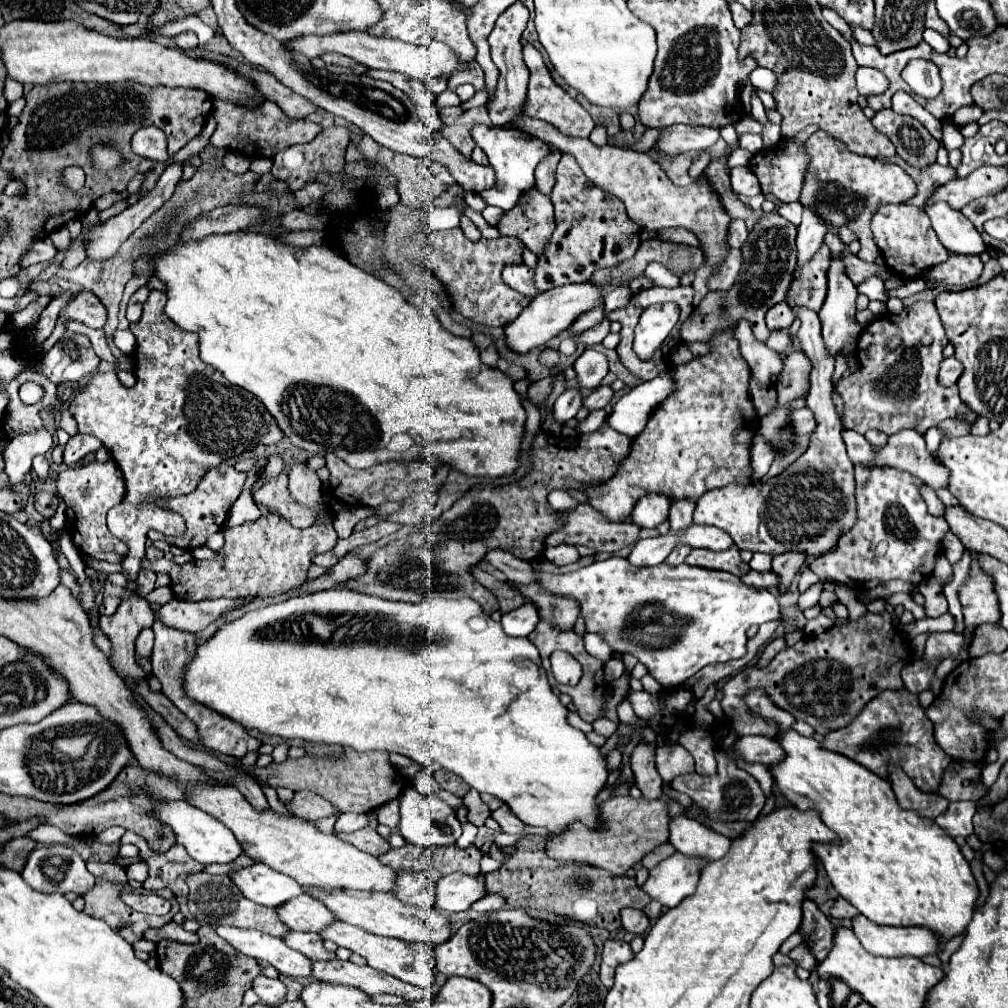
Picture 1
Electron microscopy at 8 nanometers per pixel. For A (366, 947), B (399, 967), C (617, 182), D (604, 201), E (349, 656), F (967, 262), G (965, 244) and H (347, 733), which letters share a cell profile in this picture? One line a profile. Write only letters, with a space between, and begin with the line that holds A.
A B
C
D
E H
F
G

